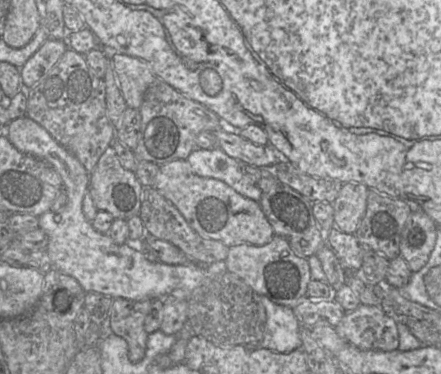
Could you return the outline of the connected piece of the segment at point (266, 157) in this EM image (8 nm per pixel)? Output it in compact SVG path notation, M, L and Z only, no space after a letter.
M224 130L214 132L218 148L243 164L258 168L269 168L280 161L288 161L285 156L271 144L261 146L244 139L237 133Z

